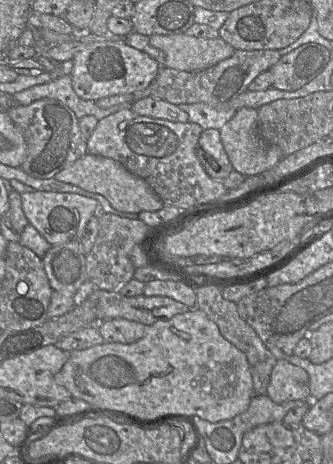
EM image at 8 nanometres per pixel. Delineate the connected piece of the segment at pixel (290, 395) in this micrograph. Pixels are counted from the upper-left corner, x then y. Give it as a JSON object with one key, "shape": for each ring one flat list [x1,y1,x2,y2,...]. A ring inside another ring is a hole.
{"shape":[[286,359,275,364,267,388,268,397,275,403,311,399,309,374]]}

